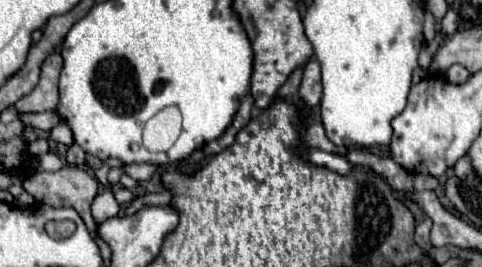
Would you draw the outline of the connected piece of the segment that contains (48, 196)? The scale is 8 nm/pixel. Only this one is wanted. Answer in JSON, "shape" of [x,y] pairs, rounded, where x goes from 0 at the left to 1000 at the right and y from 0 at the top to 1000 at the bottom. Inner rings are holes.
{"shape":[[[133,622],[116,644],[75,644],[58,659],[46,697],[58,727],[71,734],[79,764],[108,779],[154,779],[195,876],[199,846],[187,801],[187,764],[203,719],[203,682],[183,652],[183,637],[162,622]]]}

